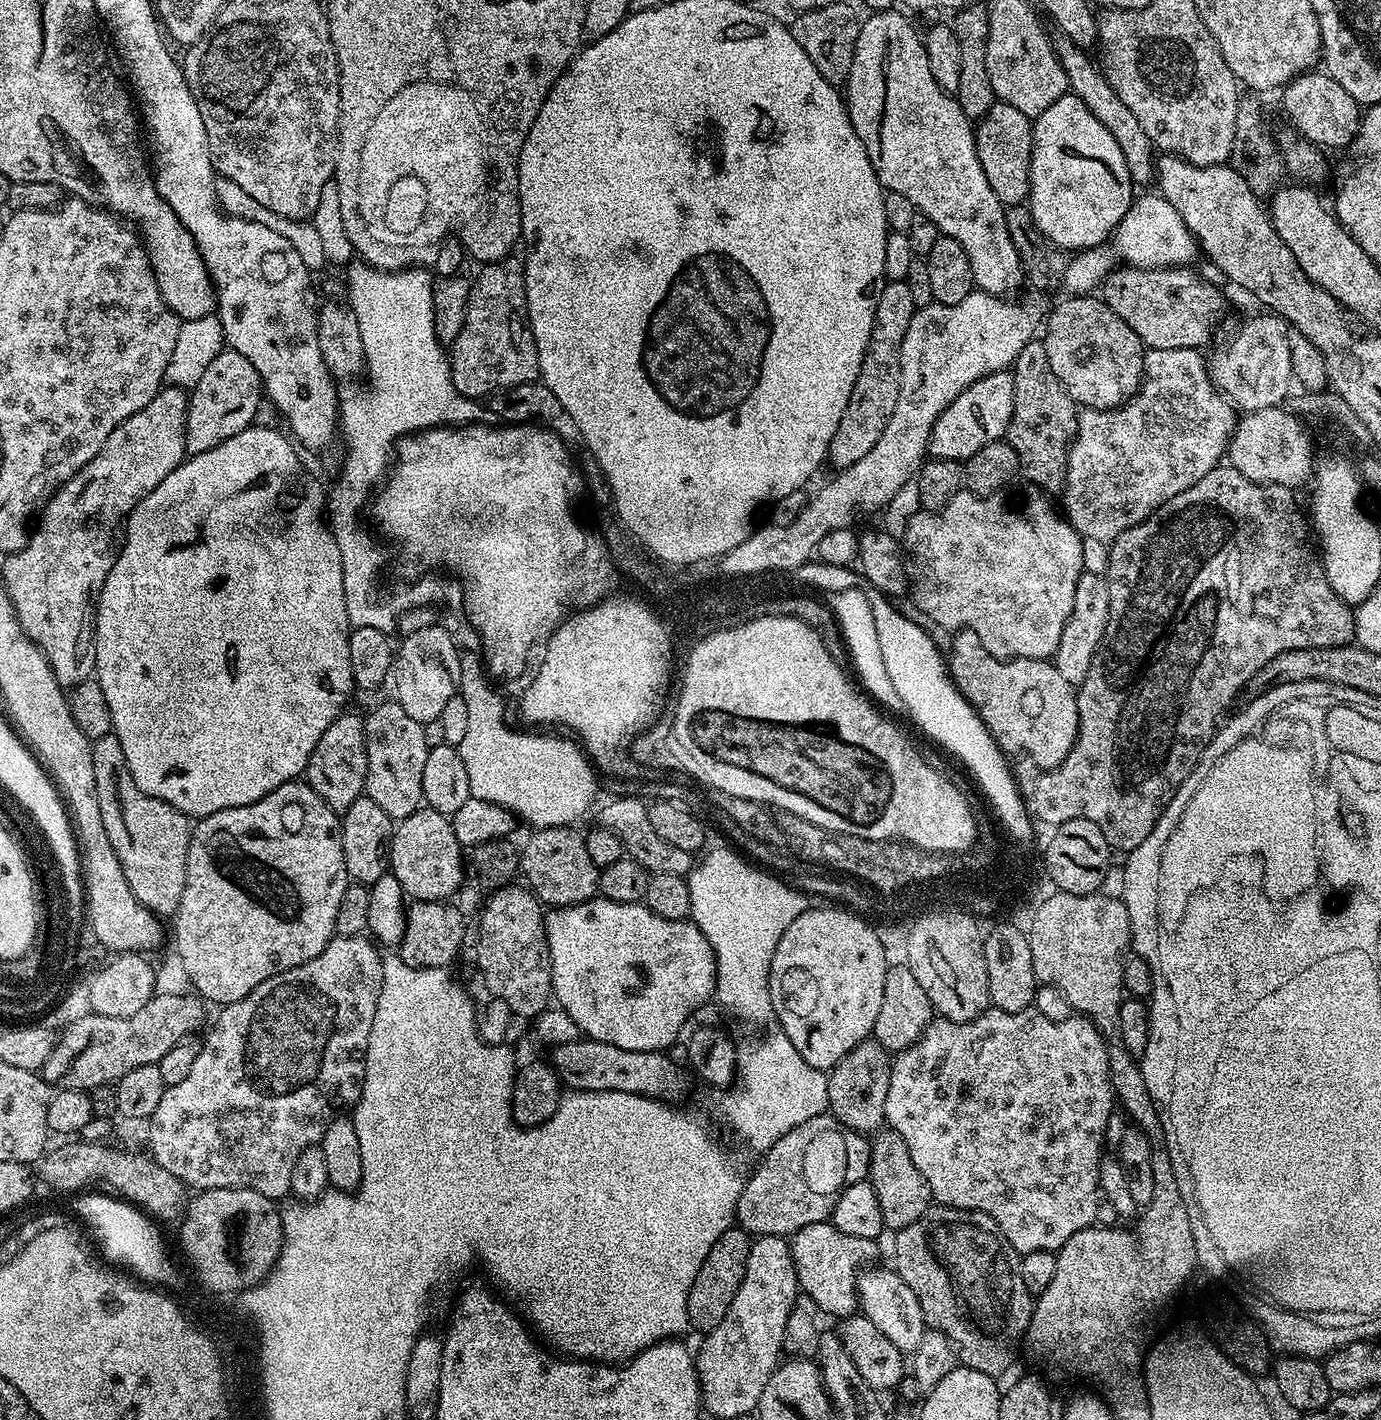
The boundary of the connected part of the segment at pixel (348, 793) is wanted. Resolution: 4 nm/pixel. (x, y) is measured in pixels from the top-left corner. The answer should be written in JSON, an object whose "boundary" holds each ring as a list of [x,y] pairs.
{"boundary":[[[352,710],[345,711],[326,729],[326,734],[318,738],[318,746],[314,746],[314,754],[310,754],[306,769],[306,783],[315,790],[318,798],[322,798],[337,814],[343,813],[359,796],[365,795],[366,782],[366,738],[364,737],[364,716],[355,716]]]}

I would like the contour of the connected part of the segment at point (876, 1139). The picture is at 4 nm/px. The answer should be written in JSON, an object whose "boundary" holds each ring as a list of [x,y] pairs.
{"boundary":[[[887,1126],[881,1127],[871,1137],[870,1143],[872,1149],[867,1180],[874,1186],[874,1194],[878,1194],[878,1207],[882,1210],[885,1229],[899,1230],[910,1226],[910,1222],[918,1222],[933,1199],[926,1178],[922,1178],[918,1166],[914,1166],[914,1158],[910,1158],[910,1146],[902,1142],[902,1134]]]}

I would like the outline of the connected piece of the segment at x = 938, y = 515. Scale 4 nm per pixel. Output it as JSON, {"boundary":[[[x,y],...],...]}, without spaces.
{"boundary":[[[1035,486],[1025,487],[1025,492],[1020,492],[1017,496],[1009,494],[997,494],[995,496],[976,496],[973,492],[962,491],[945,508],[940,508],[937,512],[926,512],[921,510],[910,518],[902,537],[902,551],[904,554],[904,569],[908,575],[908,592],[910,599],[929,618],[934,618],[934,622],[946,626],[950,630],[969,628],[982,638],[982,646],[991,656],[997,656],[1000,660],[1016,660],[1021,656],[1027,660],[1046,660],[1055,657],[1058,650],[1058,642],[1062,638],[1062,630],[1074,610],[1074,594],[1078,590],[1078,578],[1084,573],[1082,566],[1082,537],[1080,533],[1074,531],[1067,519],[1051,504],[1049,497],[1041,489]]]}

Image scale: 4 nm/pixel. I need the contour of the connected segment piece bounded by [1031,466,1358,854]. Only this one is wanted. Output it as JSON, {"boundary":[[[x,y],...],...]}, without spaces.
{"boundary":[[[1218,466],[1206,474],[1206,478],[1198,478],[1190,490],[1182,490],[1174,498],[1170,498],[1158,510],[1154,510],[1138,526],[1127,528],[1110,545],[1110,566],[1107,581],[1110,590],[1110,618],[1106,622],[1106,630],[1098,650],[1094,654],[1094,662],[1090,662],[1090,670],[1086,678],[1076,688],[1078,702],[1078,734],[1070,754],[1056,768],[1041,771],[1038,783],[1031,795],[1036,799],[1034,816],[1039,823],[1055,826],[1071,820],[1089,820],[1102,830],[1109,849],[1116,848],[1121,854],[1132,852],[1154,830],[1164,807],[1174,798],[1174,794],[1182,786],[1182,782],[1196,764],[1205,755],[1204,747],[1212,740],[1216,732],[1216,719],[1220,716],[1224,704],[1232,704],[1236,695],[1252,683],[1254,674],[1270,662],[1270,658],[1278,658],[1286,650],[1306,650],[1322,646],[1342,646],[1353,643],[1357,639],[1357,616],[1355,611],[1330,586],[1324,573],[1324,565],[1313,541],[1310,539],[1310,528],[1306,516],[1300,513],[1296,505],[1293,489],[1281,484],[1259,484],[1246,478],[1238,469],[1231,466]]]}

